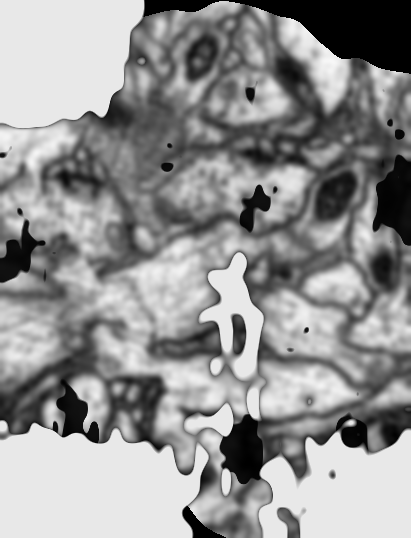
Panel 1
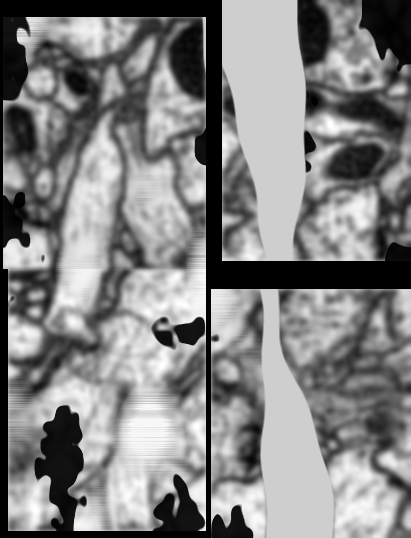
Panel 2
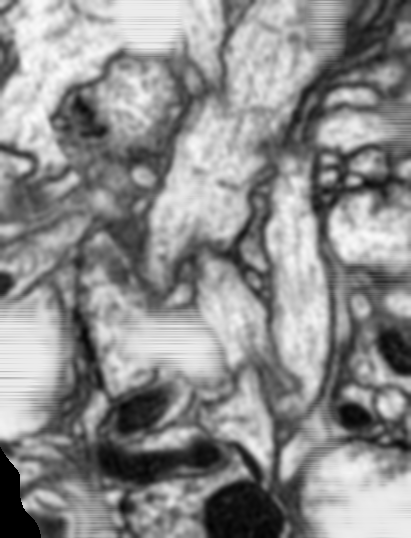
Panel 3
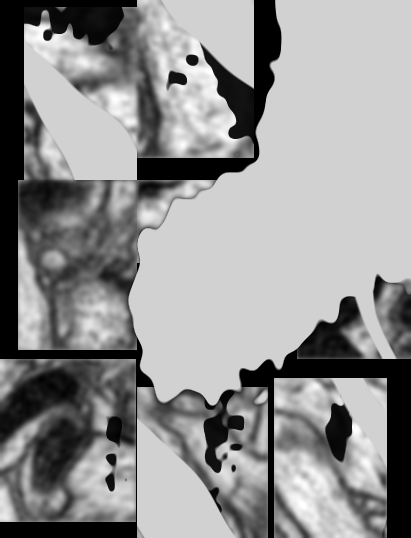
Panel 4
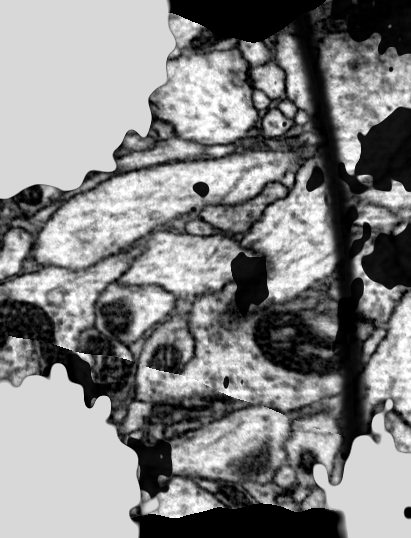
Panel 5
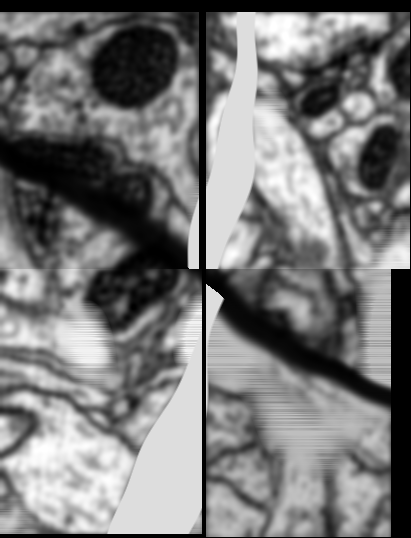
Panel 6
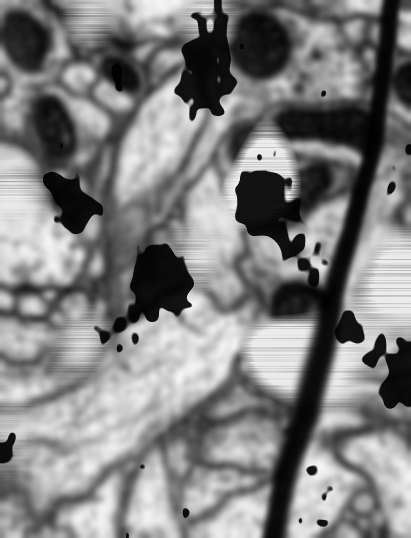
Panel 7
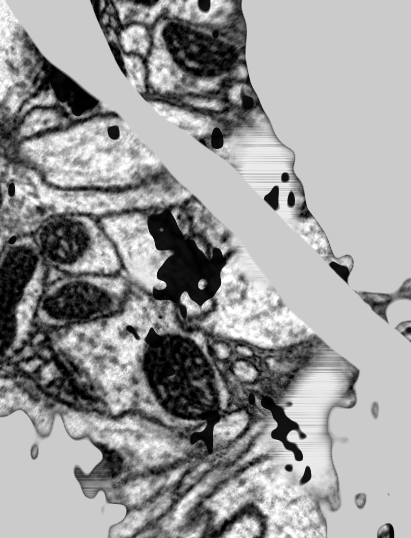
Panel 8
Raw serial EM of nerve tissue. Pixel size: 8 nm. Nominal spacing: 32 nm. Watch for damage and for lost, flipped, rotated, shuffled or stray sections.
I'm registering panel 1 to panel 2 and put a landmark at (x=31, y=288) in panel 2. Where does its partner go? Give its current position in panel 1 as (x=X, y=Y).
(x=137, y=399)

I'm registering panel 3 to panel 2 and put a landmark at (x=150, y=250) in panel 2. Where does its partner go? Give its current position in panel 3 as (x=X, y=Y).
(x=229, y=279)

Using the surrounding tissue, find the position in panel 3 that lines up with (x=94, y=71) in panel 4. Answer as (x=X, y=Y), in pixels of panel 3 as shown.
(x=210, y=253)

